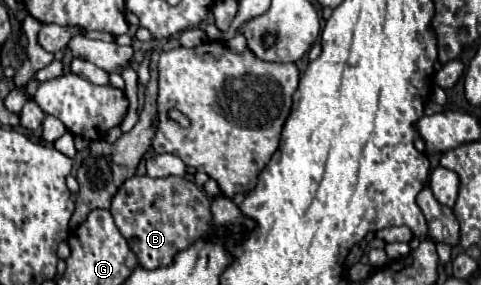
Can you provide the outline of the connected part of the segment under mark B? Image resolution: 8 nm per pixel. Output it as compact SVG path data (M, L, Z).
M130 177L112 199L110 213L118 231L136 253L138 265L144 269L172 265L180 249L188 249L188 245L194 245L200 237L208 237L212 221L210 199L186 177Z

